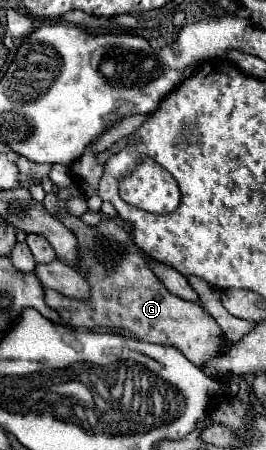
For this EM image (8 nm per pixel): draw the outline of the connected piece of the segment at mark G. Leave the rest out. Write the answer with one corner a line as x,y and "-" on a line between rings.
47,194
43,206
75,234
79,252
79,262
75,268
91,284
91,294
85,300
73,300
55,290
45,290
45,302
61,316
67,326
75,330
123,328
135,334
139,340
177,346
185,358
199,368
207,366
211,358
221,356
221,344
225,342
225,336
221,336
223,332
215,318
197,302
187,302
163,286
151,268
155,260
133,242
133,234
125,224
103,216
97,226
89,226
73,216
67,210
65,200
59,200
55,194

